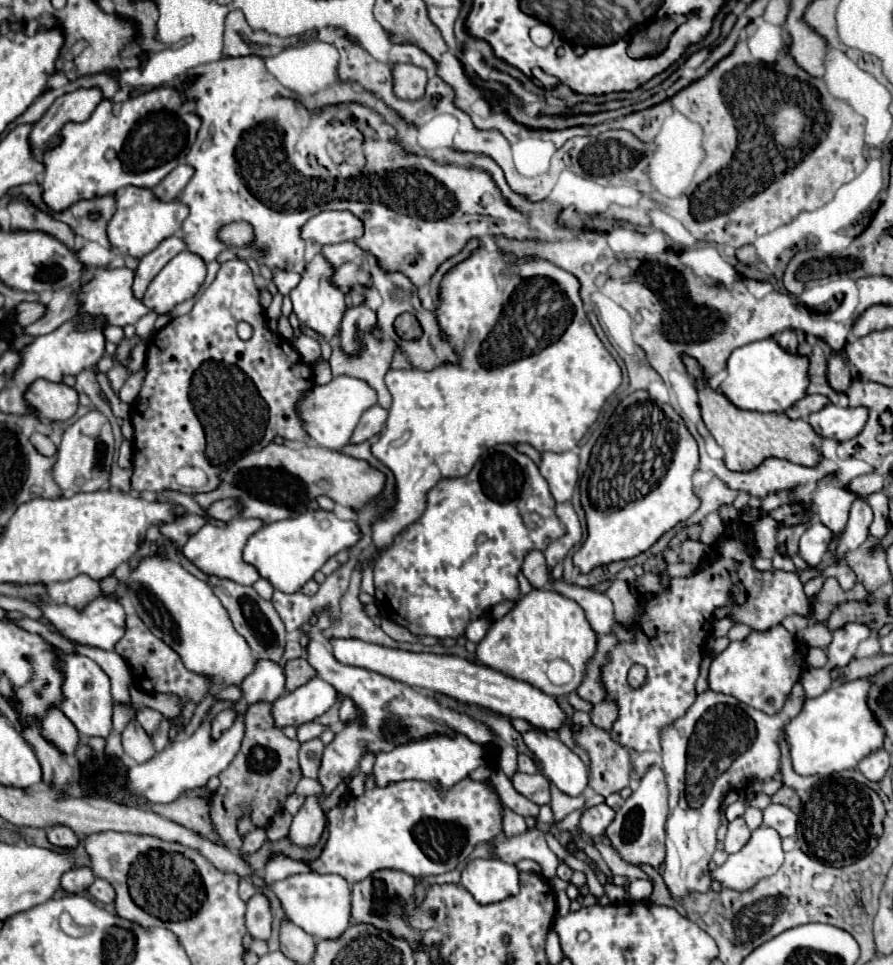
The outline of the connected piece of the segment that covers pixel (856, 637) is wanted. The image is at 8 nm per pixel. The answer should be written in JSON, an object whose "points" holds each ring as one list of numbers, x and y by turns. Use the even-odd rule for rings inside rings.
{"points":[[847,623,843,629,833,631,833,639,825,653,833,667,845,667,857,651,857,645,871,635,871,629,861,623]]}

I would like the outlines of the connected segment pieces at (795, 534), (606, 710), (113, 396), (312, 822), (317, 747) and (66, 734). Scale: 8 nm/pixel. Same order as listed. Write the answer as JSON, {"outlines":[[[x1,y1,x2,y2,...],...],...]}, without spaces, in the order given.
{"outlines":[[[809,523,807,525,797,525,797,527,785,527,785,525,779,527,777,539,779,539,781,547,785,549,787,557,795,557,797,555,797,543,799,543,801,531,805,531,807,527,809,527]],[[605,699,601,703,597,703,591,711,593,723,601,729,611,729,613,721,617,721,617,705,613,705,613,701]],[[98,371,96,373,96,378,101,390,110,403,113,414,118,418,128,419,130,417,130,405,122,402,117,394,112,390,106,374]],[[319,797,305,799,299,813,293,817,293,825,289,829,289,839,299,847,315,845,325,829,325,813,321,809]],[[311,739,311,741,301,745,301,749,299,749,299,767,301,767,301,773,305,777,311,777,311,779,317,777,319,765,321,765,323,747,325,745,319,739]],[[51,709,41,721,41,735,55,745,63,755,73,755,79,743,79,733,73,723,61,713,61,709]]]}

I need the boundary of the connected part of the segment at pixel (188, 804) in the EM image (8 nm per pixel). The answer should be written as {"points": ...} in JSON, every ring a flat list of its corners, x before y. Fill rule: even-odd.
{"points":[[181,795,173,803,153,805,151,809,169,821,177,821,179,825,185,825,189,831,201,833,201,837,209,841,217,841,217,845,223,845,221,837,213,833,213,821,209,821,209,801,203,797]]}

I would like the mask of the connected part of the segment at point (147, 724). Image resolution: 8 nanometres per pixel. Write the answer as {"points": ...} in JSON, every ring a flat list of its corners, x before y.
{"points":[[143,707,139,713,137,713,137,721,141,723,141,727,145,729,149,736,153,735,155,727,159,725,159,721,163,719,163,715,155,709,149,709,149,707]]}

